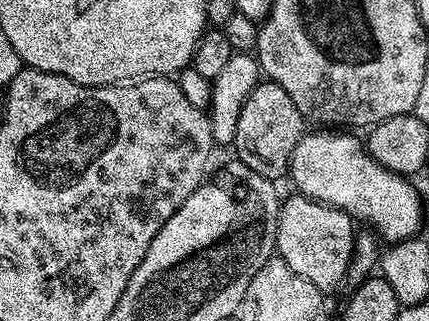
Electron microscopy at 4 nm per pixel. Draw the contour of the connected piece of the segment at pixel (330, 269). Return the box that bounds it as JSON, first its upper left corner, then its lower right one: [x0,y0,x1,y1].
[277,195,356,293]

